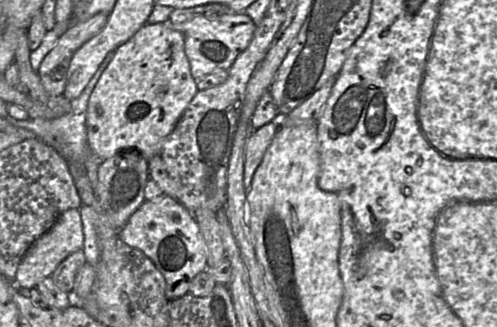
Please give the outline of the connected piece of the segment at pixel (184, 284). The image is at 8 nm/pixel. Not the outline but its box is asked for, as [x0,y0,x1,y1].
[119,194,207,300]

